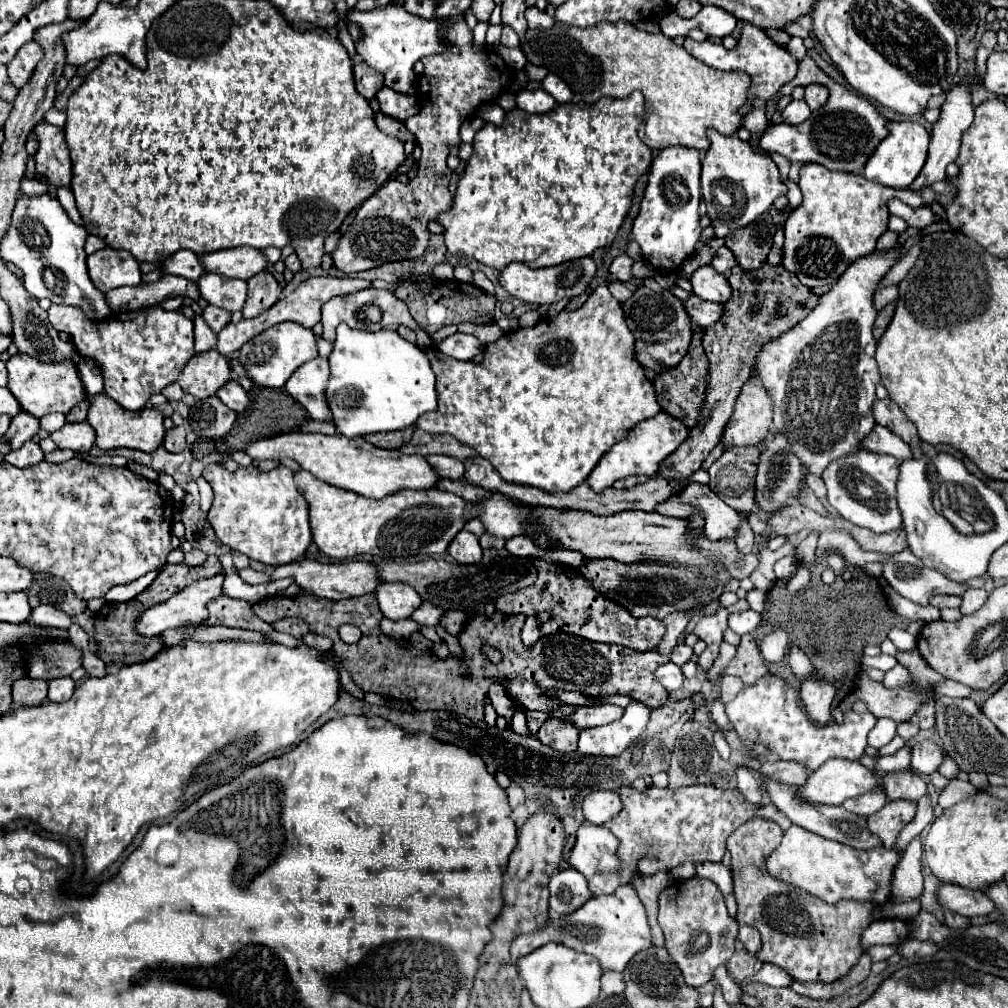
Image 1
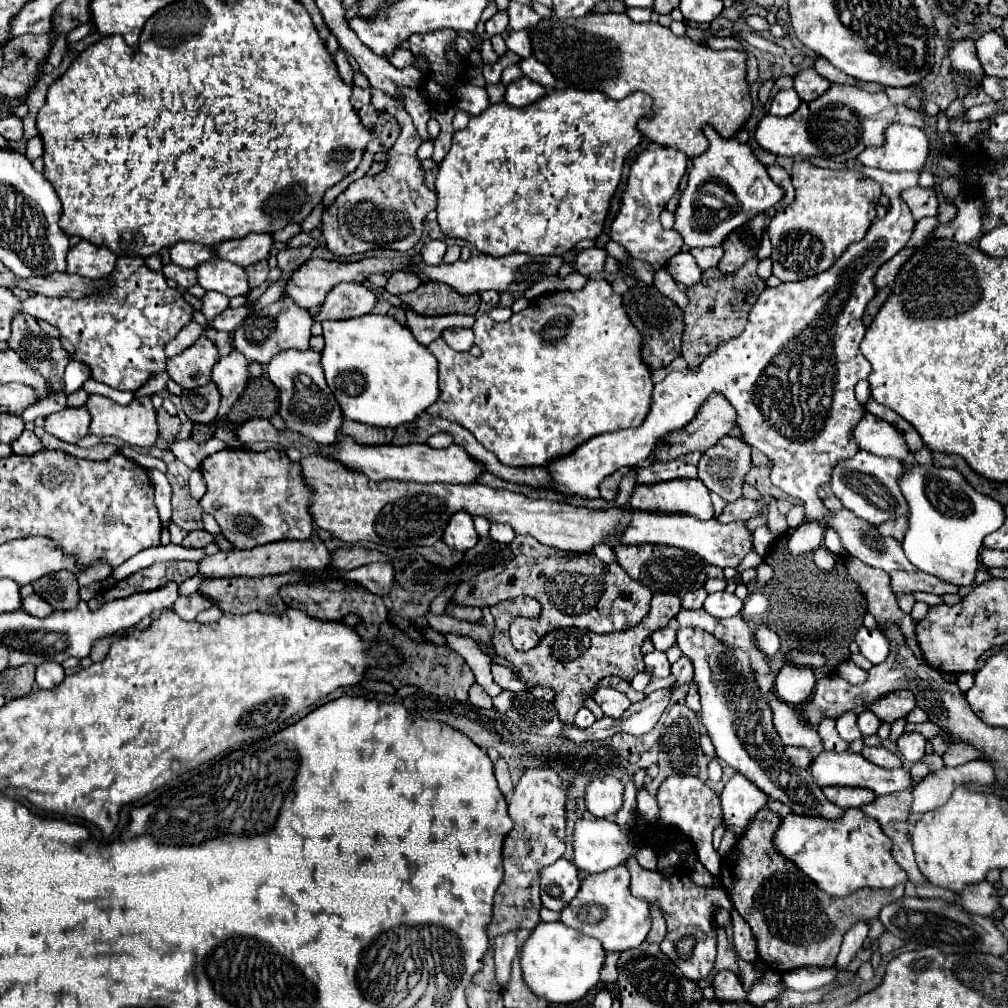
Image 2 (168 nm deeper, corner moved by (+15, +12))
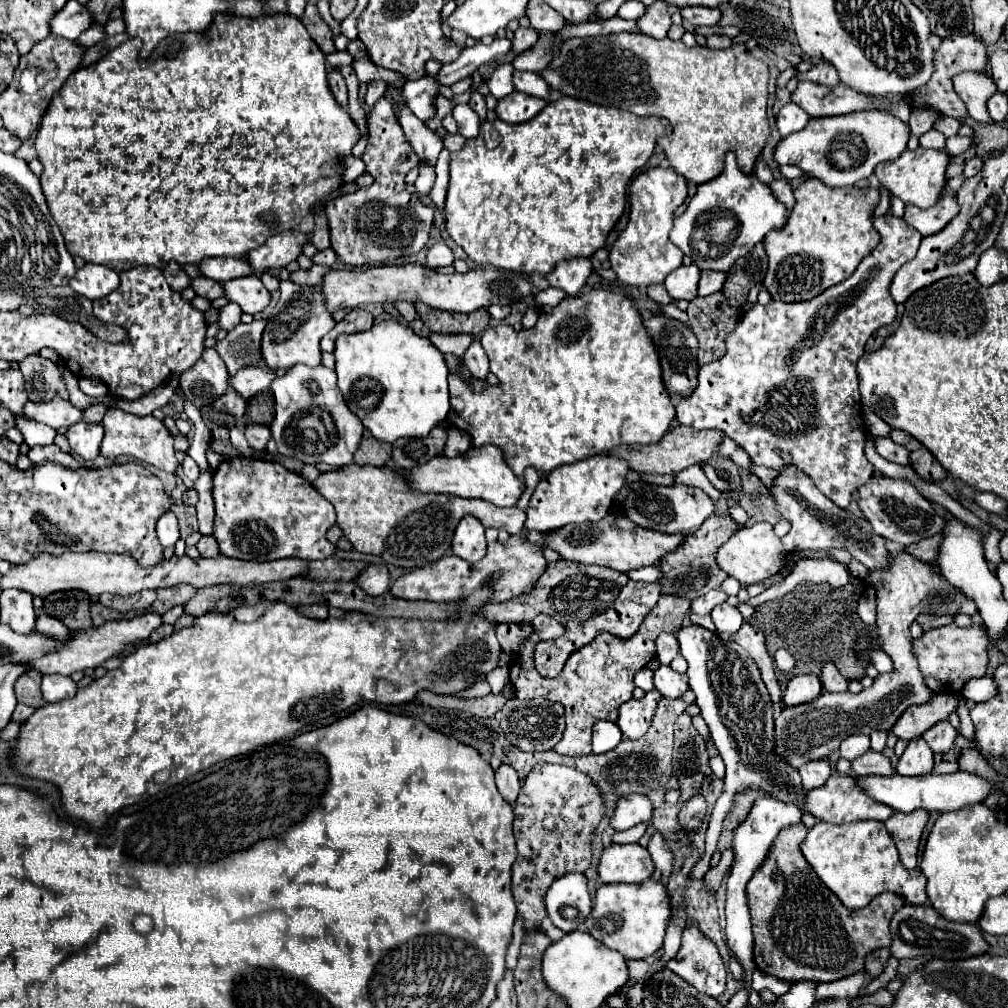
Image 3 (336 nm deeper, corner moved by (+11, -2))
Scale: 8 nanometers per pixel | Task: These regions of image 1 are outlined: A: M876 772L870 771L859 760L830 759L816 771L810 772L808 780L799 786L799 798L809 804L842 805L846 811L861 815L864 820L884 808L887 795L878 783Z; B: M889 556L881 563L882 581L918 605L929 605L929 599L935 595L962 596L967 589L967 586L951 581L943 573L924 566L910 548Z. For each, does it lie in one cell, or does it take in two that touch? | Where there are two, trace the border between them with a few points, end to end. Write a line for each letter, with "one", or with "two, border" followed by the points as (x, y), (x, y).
A: two, border (882, 790), (876, 789), (864, 792), (858, 796), (847, 798), (841, 804)
B: one

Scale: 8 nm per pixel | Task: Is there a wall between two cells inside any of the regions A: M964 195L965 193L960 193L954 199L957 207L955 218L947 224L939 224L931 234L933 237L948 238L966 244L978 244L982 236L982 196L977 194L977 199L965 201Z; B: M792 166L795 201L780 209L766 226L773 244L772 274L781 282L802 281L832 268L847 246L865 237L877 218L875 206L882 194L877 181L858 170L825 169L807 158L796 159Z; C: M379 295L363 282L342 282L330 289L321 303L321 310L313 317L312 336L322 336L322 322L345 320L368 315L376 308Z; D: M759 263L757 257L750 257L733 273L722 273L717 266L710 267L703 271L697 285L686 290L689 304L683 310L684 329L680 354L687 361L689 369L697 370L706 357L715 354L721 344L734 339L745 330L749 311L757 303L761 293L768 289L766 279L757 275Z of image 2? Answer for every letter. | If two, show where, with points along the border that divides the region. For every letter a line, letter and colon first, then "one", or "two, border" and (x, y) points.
A: one
B: one
C: one
D: one

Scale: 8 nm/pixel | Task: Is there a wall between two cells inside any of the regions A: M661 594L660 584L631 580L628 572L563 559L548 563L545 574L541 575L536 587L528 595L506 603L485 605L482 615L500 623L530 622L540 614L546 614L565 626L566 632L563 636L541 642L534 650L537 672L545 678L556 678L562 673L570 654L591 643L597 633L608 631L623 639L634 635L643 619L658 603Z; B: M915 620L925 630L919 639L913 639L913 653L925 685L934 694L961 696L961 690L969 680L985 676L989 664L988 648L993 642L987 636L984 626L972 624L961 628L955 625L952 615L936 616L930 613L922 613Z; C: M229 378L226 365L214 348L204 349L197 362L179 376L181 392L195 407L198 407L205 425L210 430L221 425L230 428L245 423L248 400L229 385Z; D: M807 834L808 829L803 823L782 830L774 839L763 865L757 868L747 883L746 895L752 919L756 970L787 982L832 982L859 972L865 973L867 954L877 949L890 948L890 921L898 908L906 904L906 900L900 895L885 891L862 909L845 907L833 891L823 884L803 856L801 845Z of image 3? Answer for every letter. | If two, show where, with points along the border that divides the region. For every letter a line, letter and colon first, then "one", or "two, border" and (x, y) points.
A: one
B: two, border (953, 623), (938, 626), (924, 631)
C: two, border (230, 386), (221, 396), (200, 410)
D: one

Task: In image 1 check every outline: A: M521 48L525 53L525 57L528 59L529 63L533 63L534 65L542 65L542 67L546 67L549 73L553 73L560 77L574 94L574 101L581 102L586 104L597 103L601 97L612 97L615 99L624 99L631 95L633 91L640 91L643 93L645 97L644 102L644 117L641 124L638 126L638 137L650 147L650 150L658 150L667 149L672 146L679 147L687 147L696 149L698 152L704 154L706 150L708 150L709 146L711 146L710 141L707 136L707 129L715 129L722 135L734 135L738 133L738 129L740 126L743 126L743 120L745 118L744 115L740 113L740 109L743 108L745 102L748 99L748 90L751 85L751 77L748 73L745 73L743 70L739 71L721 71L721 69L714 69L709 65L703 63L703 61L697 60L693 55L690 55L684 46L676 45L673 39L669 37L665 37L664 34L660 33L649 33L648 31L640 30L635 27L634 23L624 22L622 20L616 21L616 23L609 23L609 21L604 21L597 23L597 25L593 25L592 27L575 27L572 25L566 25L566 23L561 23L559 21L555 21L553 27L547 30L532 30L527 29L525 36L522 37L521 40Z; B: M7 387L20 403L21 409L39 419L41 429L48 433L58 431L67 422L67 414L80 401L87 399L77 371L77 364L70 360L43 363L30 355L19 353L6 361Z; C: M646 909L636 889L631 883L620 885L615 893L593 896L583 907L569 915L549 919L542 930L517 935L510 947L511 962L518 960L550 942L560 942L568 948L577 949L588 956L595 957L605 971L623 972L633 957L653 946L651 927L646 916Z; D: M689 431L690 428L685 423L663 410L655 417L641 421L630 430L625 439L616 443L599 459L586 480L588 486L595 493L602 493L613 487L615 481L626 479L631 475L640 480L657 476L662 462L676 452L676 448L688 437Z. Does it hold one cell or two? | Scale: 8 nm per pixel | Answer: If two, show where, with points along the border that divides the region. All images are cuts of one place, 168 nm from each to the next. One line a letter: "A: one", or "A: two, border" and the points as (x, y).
A: one
B: two, border (66, 414), (54, 411), (44, 414), (39, 419)
C: one
D: one

